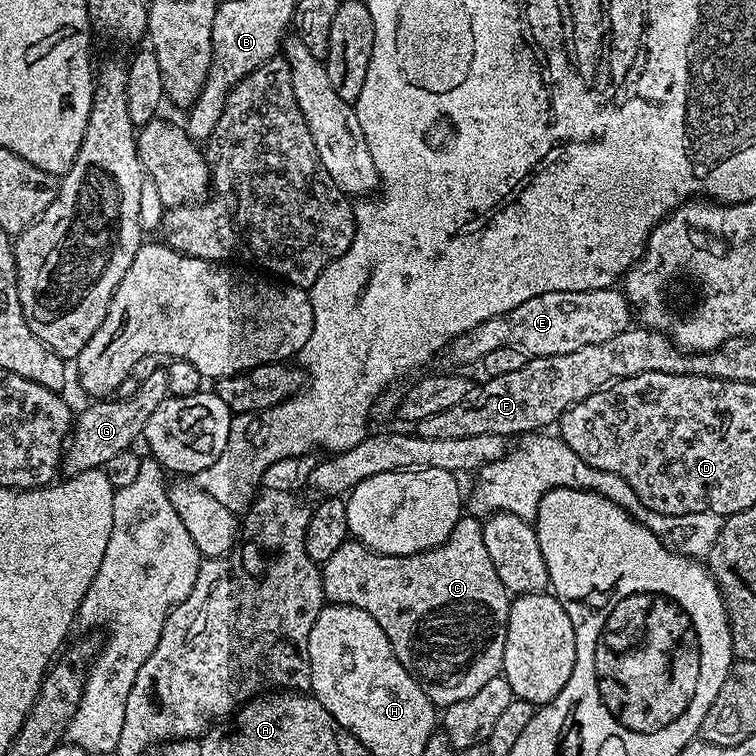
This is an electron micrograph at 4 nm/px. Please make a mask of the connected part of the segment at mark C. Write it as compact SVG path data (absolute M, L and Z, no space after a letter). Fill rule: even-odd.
M461 515L460 520L454 526L450 538L445 544L439 544L437 548L431 548L418 554L406 554L405 556L387 556L378 554L370 550L366 545L359 544L357 540L349 539L342 546L338 546L338 551L325 562L322 566L320 577L324 587L324 599L328 604L349 604L358 610L366 610L378 626L382 626L382 634L390 642L398 662L410 675L420 681L424 693L432 699L432 703L441 709L448 708L454 702L462 702L462 698L471 698L471 696L485 684L490 682L490 678L501 675L504 667L504 651L506 650L506 626L508 625L508 615L512 600L506 586L502 586L502 578L498 578L498 570L494 570L494 561L490 559L490 554L486 551L486 538L484 537L484 525L475 515Z

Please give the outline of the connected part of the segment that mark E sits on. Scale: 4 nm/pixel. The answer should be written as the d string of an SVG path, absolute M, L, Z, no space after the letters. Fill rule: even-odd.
M619 287L549 290L546 294L526 298L526 302L516 304L514 310L493 314L489 320L477 322L451 345L452 356L464 364L471 360L480 362L490 350L498 350L501 346L522 350L529 358L570 354L582 350L582 346L594 346L614 338L614 334L622 334L633 320L633 305Z

